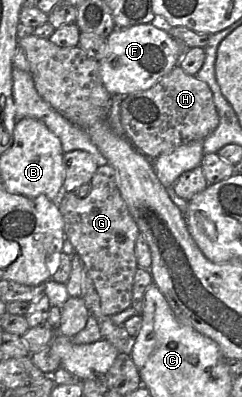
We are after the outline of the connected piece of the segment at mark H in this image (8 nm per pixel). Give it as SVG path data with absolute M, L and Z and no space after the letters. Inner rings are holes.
M177 64L151 88L123 97L123 136L151 160L194 140L204 140L218 126L219 116L208 85L186 74Z

